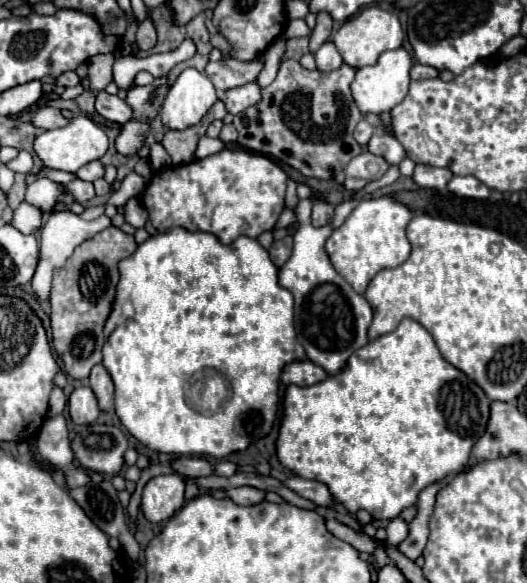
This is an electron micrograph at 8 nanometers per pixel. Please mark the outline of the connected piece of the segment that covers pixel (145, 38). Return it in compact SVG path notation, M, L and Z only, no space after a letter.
M147 18L145 22L139 24L139 30L137 30L137 46L139 46L139 50L147 52L147 50L151 50L155 46L155 42L157 42L157 34L155 34L155 28L153 28L151 18Z

